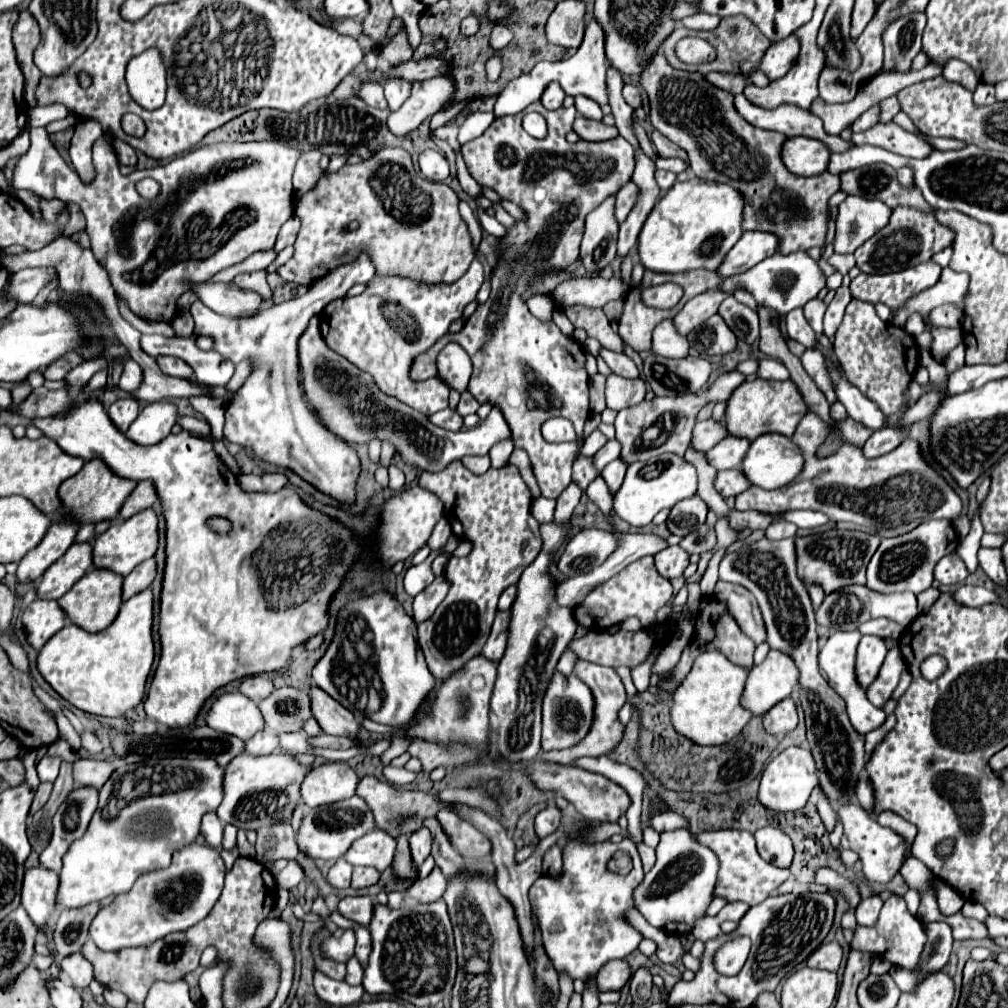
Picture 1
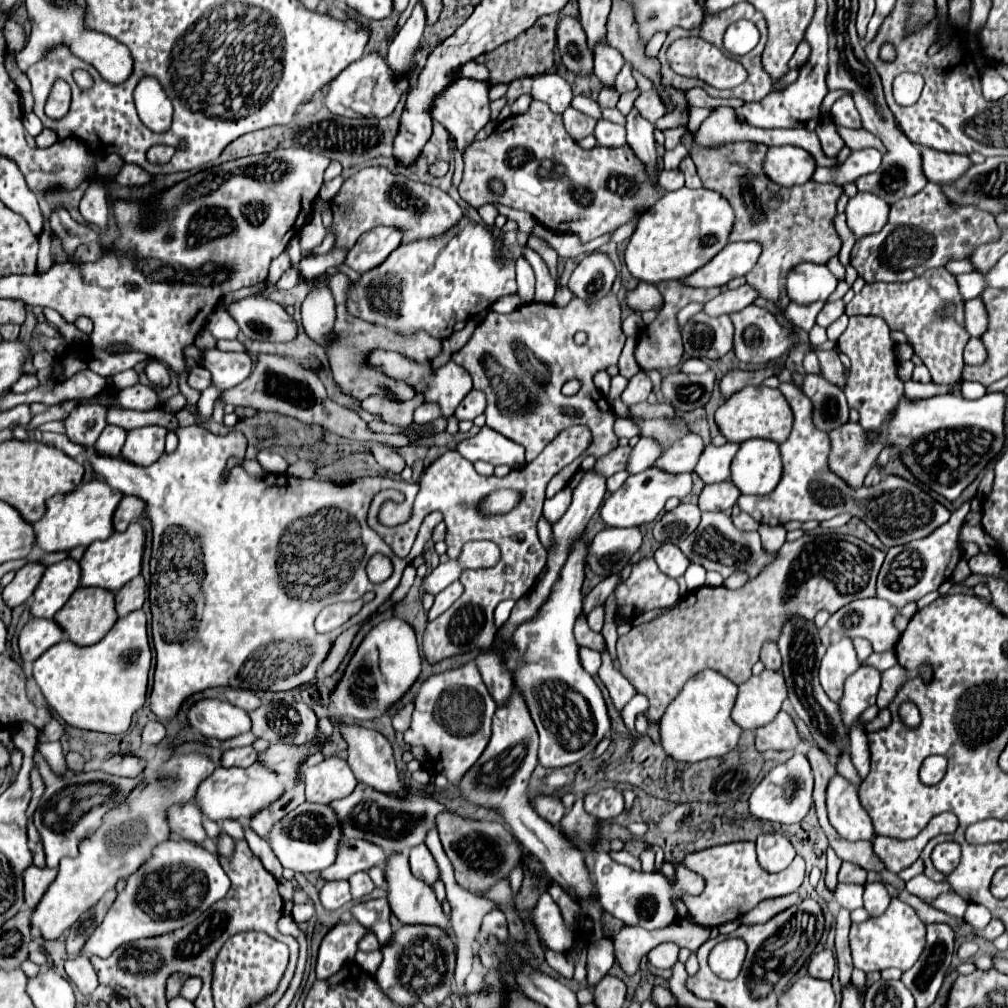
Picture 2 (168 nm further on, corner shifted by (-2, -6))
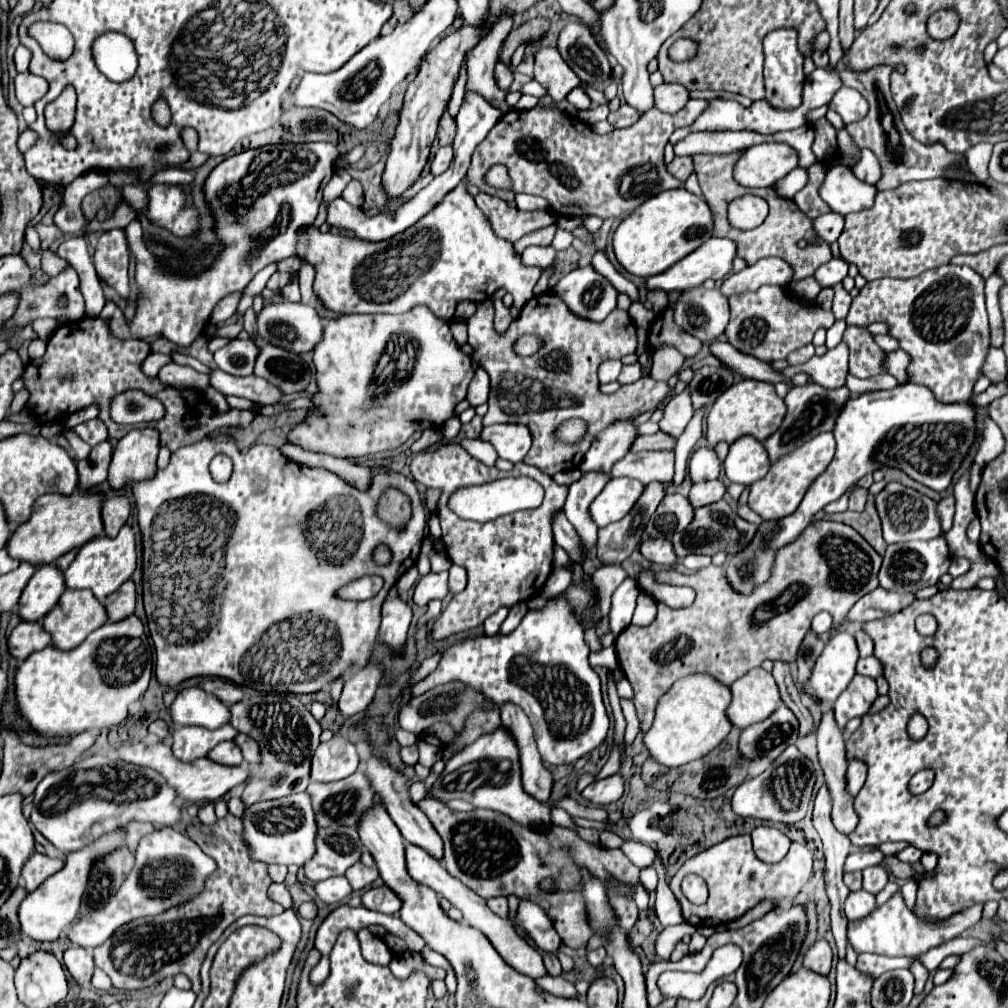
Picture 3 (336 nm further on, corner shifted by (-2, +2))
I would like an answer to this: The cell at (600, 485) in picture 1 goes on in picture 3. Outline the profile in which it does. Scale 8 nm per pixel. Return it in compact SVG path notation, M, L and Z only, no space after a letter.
M643 451L643 453L627 453L623 459L619 459L611 475L613 477L629 477L637 479L641 483L651 483L651 481L663 481L671 483L673 481L673 451Z

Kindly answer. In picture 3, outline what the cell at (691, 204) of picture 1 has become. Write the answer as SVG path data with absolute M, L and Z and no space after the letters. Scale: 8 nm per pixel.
M687 189L663 191L633 209L613 233L613 249L621 267L637 277L663 273L713 235L713 215L709 205Z

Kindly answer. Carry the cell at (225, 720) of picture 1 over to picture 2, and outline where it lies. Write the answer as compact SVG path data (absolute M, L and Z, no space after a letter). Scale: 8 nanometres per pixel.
M221 699L197 701L189 711L189 723L201 735L215 737L219 741L251 731L249 713Z

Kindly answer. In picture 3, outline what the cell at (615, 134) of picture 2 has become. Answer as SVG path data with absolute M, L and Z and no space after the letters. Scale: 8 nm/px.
M621 105L615 113L609 113L609 123L613 123L617 129L621 127L629 127L639 119L639 111L631 109L631 105Z

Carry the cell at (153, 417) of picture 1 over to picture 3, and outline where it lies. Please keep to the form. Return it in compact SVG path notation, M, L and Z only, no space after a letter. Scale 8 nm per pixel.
M133 429L115 447L109 465L109 485L119 491L135 481L155 475L159 453L159 433L155 429Z

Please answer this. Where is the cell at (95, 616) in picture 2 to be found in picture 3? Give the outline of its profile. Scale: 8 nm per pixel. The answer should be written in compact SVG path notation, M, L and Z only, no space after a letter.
M65 591L59 605L41 621L51 635L53 647L61 651L75 649L89 633L107 623L105 607L87 591Z

